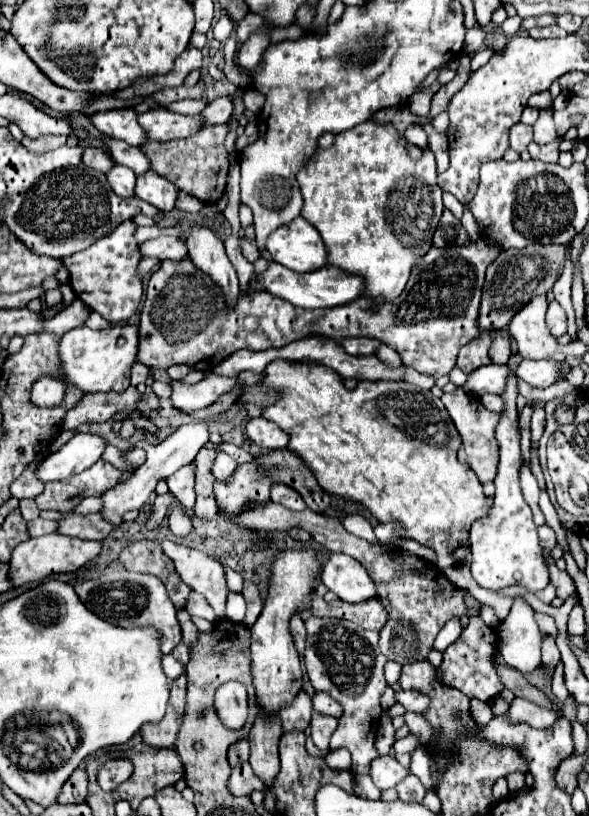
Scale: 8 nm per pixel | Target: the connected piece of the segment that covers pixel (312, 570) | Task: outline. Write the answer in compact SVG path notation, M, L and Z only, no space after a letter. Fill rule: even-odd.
M294 548L294 550L280 550L276 562L272 564L270 592L260 618L252 626L252 646L250 646L252 684L256 690L256 704L260 706L262 714L278 714L280 708L288 706L302 690L300 656L294 648L288 622L296 614L296 608L312 590L320 564L318 558L320 554L314 552L312 548Z

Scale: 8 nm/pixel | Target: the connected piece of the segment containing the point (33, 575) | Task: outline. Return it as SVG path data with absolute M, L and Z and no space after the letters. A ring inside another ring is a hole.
M48 534L48 536L38 536L38 538L28 538L26 542L18 544L14 548L12 560L10 560L10 578L14 586L22 586L28 582L44 580L54 574L68 574L80 570L84 564L94 560L102 550L102 544L96 540L80 540L80 538L70 538L64 534Z

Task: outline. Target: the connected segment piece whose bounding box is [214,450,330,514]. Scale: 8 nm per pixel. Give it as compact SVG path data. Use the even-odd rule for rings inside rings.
M276 450L268 456L262 456L262 458L256 458L254 462L250 464L242 464L232 478L228 478L224 484L216 482L214 484L214 494L216 494L216 502L218 502L218 508L224 510L226 514L238 514L242 510L242 506L250 500L258 500L258 488L262 486L262 490L270 490L270 486L274 482L282 482L282 484L288 484L290 488L294 488L296 492L300 492L300 496L304 498L306 506L318 514L324 514L330 506L330 496L318 486L314 474L310 472L310 468L290 450Z

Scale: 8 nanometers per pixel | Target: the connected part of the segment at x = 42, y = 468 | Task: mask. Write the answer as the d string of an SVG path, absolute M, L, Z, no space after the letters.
M78 432L68 444L38 464L38 478L42 478L42 482L50 482L80 474L100 460L104 448L106 440L102 436Z

